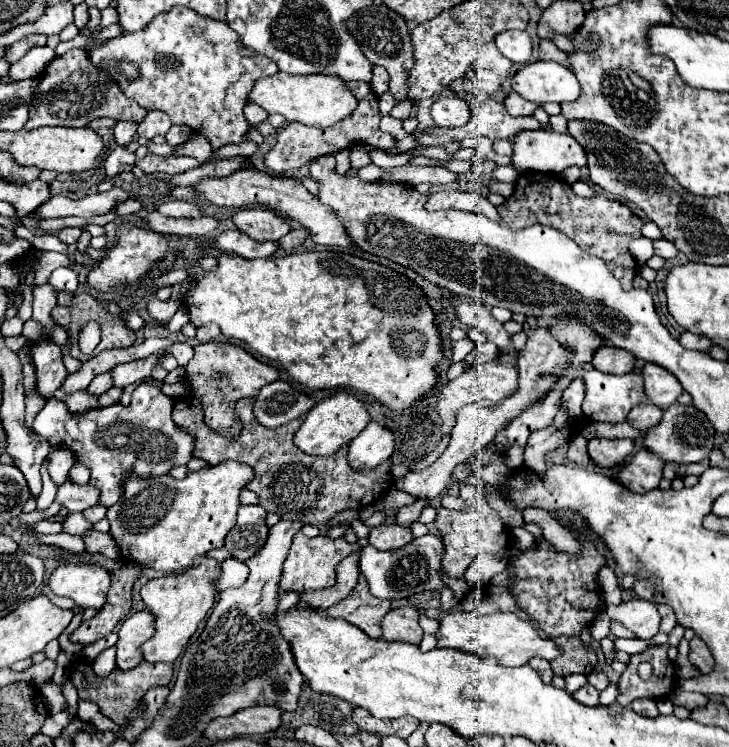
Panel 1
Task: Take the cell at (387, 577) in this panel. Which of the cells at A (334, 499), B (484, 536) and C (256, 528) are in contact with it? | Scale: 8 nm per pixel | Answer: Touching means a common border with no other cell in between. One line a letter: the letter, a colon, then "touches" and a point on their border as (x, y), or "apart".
A: apart
B: touches (444, 550)
C: apart

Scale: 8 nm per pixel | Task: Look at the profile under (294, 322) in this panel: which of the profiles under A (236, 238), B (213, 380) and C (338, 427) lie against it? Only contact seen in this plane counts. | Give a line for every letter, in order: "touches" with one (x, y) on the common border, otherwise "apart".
A: touches (247, 257)
B: touches (273, 363)
C: touches (346, 390)

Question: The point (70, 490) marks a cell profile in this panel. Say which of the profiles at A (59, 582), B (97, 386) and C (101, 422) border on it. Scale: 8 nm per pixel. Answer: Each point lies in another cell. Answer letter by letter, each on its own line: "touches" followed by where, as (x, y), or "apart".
A: apart
B: apart
C: touches (96, 490)

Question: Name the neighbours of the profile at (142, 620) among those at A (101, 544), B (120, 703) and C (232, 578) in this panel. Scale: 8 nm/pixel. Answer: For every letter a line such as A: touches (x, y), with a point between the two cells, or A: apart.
A: apart
B: touches (129, 669)
C: apart

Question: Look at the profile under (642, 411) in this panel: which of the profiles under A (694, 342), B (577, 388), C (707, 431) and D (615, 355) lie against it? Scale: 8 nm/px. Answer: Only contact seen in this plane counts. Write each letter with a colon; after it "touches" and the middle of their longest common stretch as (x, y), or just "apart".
A: apart
B: apart
C: touches (657, 424)
D: apart

